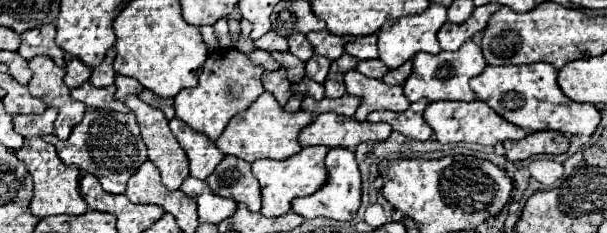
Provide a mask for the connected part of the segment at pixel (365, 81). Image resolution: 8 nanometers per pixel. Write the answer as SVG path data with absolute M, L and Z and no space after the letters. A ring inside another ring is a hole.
M357 70L345 72L345 88L349 94L361 100L355 112L355 120L361 120L361 122L373 110L405 112L409 108L409 100L405 98L401 86L389 86L383 80L367 78Z

